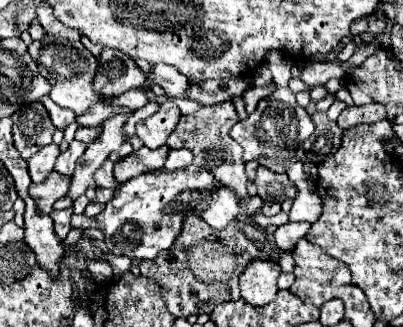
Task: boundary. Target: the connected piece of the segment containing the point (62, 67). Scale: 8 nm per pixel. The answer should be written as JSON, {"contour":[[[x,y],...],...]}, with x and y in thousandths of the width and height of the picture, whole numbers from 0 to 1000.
{"contour":[[[109,110],[104,122],[84,122],[74,141],[69,141],[69,165],[94,190],[94,220],[124,251],[129,275],[124,275],[124,300],[154,324],[154,330],[174,330],[184,336],[189,349],[208,349],[223,324],[233,324],[238,312],[258,312],[268,318],[263,306],[253,306],[233,275],[228,275],[228,239],[238,226],[238,202],[243,202],[243,183],[199,135],[199,128],[174,128],[174,122],[154,122],[154,116],[134,116],[134,110]]]}

